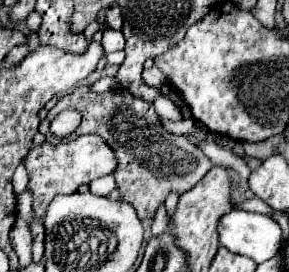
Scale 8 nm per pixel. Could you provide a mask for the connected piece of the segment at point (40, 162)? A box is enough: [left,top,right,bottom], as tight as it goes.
[24,135,118,219]

